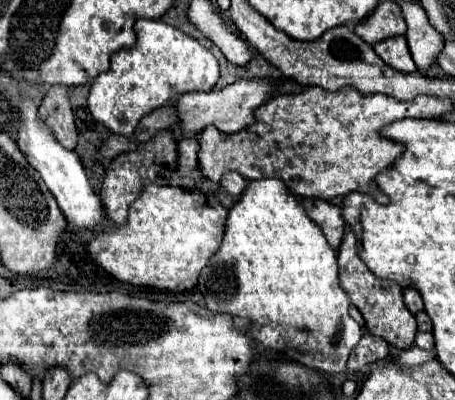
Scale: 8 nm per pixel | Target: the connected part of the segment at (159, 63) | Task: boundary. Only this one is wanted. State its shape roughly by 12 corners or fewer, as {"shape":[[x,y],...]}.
{"shape":[[139,19],[87,97],[95,121],[133,135],[187,91],[211,91],[213,53]]}

